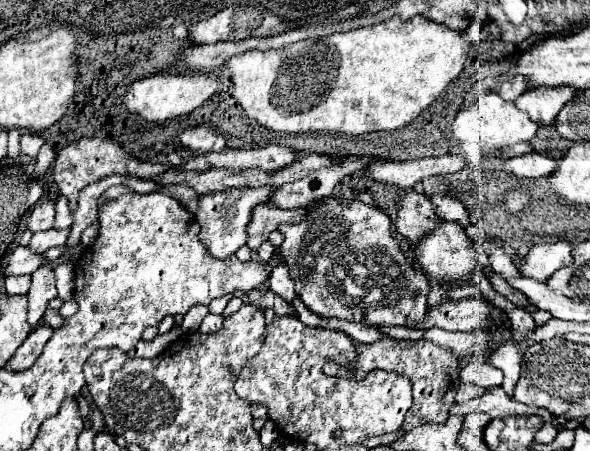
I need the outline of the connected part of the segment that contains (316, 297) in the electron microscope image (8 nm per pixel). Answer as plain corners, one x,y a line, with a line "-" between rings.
332,196
314,200
306,206
306,216
298,224
280,224
284,242
278,248
290,268
290,278
296,280
296,294
318,316
334,316
348,322
362,322
370,326
408,326
422,322
428,312
428,280
424,274
416,274
414,266
402,254
388,214
376,206
368,206
360,200
350,204
338,202

